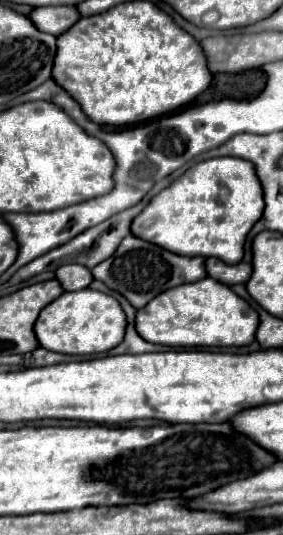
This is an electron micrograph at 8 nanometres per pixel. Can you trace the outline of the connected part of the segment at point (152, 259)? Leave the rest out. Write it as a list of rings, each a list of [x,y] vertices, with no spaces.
[[[131,234],[131,236],[123,238],[123,242],[119,244],[117,252],[111,258],[97,264],[91,272],[97,280],[105,282],[111,290],[117,290],[119,294],[123,294],[135,308],[143,308],[149,300],[153,300],[155,296],[159,296],[161,292],[165,292],[169,288],[203,280],[205,278],[205,258],[179,256],[179,254],[173,254],[165,248],[159,248],[159,246],[145,242]]]

